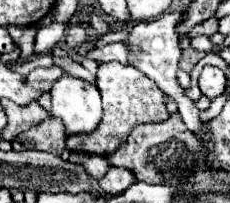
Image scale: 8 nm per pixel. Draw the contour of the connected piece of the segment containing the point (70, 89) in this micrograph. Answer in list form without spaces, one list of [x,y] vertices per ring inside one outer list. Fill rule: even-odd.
[[[62,76],[54,82],[50,116],[64,122],[66,134],[90,134],[102,120],[100,92],[94,84],[88,84],[74,76]]]

